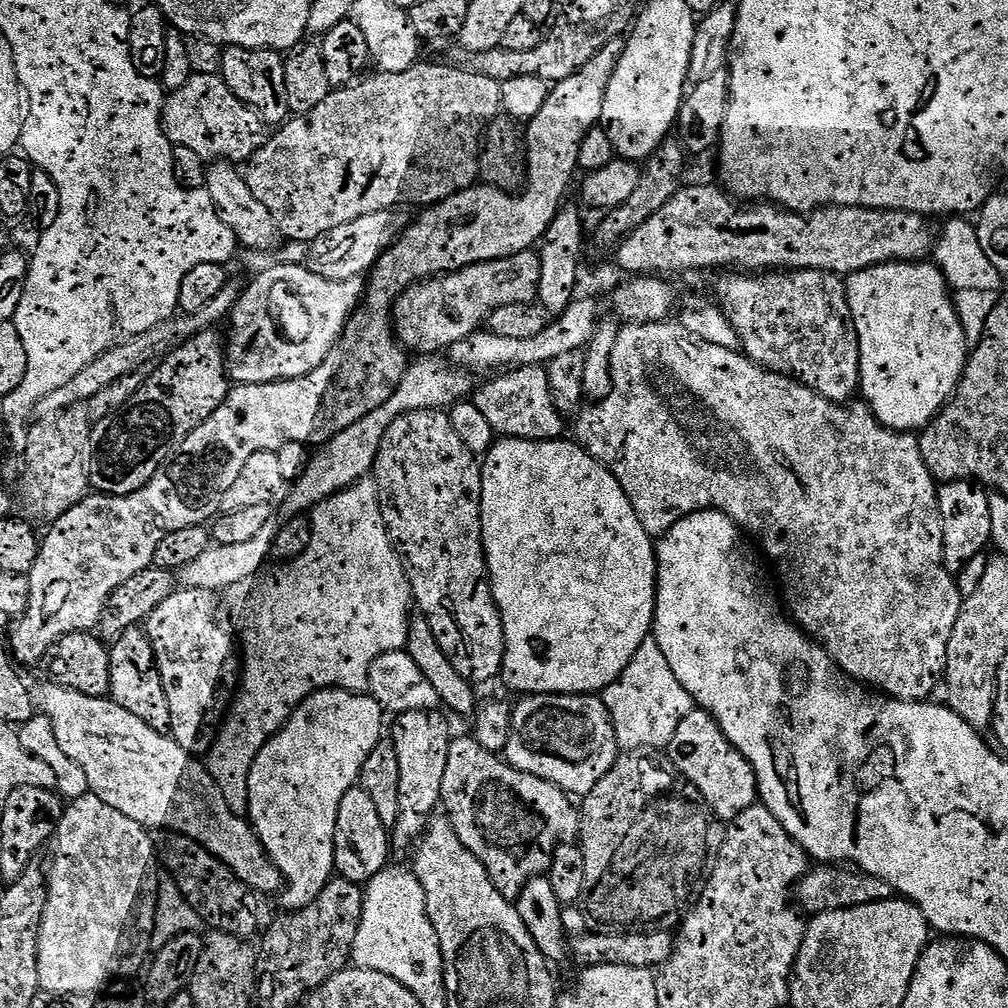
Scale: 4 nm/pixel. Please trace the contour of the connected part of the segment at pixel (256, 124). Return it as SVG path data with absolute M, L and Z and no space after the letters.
M202 73L200 75L190 75L188 81L169 95L164 101L164 133L177 149L185 148L188 152L193 152L196 156L201 156L207 162L247 162L266 142L264 128L266 121L259 116L254 109L241 102L230 90L230 86L224 81L223 75L212 75Z

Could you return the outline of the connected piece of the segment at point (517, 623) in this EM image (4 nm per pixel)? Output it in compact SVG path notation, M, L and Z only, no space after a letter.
M500 438L493 443L490 451L486 453L482 460L482 506L480 507L480 527L484 530L484 557L488 560L488 575L492 581L492 593L496 596L496 605L500 607L500 613L504 619L504 633L506 634L506 651L504 651L504 671L503 679L508 679L508 684L514 691L520 692L524 696L586 696L589 694L603 693L605 688L610 687L614 681L623 674L626 666L630 666L630 662L634 658L634 654L638 654L642 642L646 642L648 636L653 635L654 625L656 623L656 544L653 537L648 535L646 529L642 526L642 522L638 518L638 514L634 510L634 506L630 502L630 498L626 494L626 490L622 490L622 486L618 482L618 478L604 464L600 464L595 460L585 448L580 447L579 443L573 442L571 439L561 438L558 440L509 440Z

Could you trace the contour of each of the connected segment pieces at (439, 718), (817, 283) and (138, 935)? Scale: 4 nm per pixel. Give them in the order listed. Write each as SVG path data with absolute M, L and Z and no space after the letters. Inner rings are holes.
M414 710L413 712L401 712L396 724L396 737L394 743L398 754L398 766L400 767L400 815L408 816L428 816L431 817L435 808L439 809L442 804L440 791L446 778L446 768L450 746L454 739L452 728L448 725L448 720L443 716L445 713L440 710Z
M809 268L732 275L736 276L724 276L717 282L715 299L730 326L734 326L744 355L760 368L798 380L827 400L847 405L860 386L860 343L845 281L835 272Z
M83 794L77 798L73 804L69 803L64 810L64 817L58 822L56 827L56 833L50 837L50 844L52 844L52 865L47 865L46 868L46 879L48 881L48 897L46 898L46 906L44 907L44 913L42 914L42 922L40 923L40 933L38 934L38 982L40 983L41 989L46 992L53 992L54 994L86 994L92 996L93 994L99 993L101 990L108 987L109 984L113 983L117 978L128 978L131 972L136 972L145 967L146 961L149 959L150 951L153 947L152 942L152 931L154 930L154 918L156 917L156 903L158 902L158 894L160 893L160 878L162 875L162 864L158 859L158 848L152 845L149 829L144 828L138 822L134 822L134 818L126 818L126 814L121 814L118 810L114 810L114 806L106 806L106 802L102 802L102 798L91 794Z

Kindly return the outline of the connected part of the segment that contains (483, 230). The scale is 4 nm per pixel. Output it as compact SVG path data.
M623 39L611 40L606 46L602 46L602 50L598 50L598 54L594 54L590 62L586 62L586 66L582 66L582 70L578 70L570 78L555 81L548 100L540 108L540 113L527 122L526 189L528 188L528 192L521 191L519 194L513 194L502 188L473 186L465 192L454 194L440 204L433 204L427 210L421 211L424 213L421 214L420 221L412 226L410 224L399 239L404 243L402 256L410 258L412 254L412 264L406 268L404 280L412 283L414 278L414 284L418 284L429 278L439 277L441 274L459 272L475 264L485 264L491 260L522 254L535 249L543 241L549 226L565 203L564 191L567 190L572 175L578 172L580 148L584 145L586 134L591 128L600 124L606 86L610 86L610 78L614 74L616 64L622 58L624 45Z

